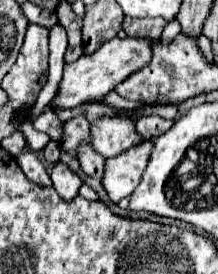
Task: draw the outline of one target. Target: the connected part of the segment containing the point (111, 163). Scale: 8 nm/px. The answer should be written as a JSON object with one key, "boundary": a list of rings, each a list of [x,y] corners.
{"boundary":[[[147,139],[137,149],[129,149],[129,153],[121,153],[121,157],[111,157],[105,161],[103,169],[103,187],[113,203],[119,203],[123,197],[129,197],[137,183],[141,181],[143,167],[149,159],[149,149],[153,141]]]}

